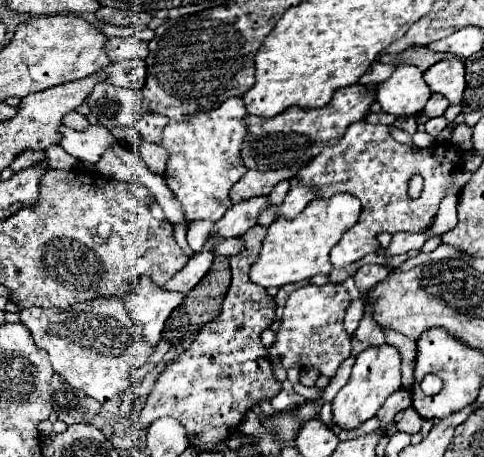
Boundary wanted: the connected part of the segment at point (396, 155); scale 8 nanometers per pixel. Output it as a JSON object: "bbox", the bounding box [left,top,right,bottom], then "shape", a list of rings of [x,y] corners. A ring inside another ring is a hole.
{"bbox":[297,120,461,268],"shape":[[[361,120],[347,128],[347,134],[339,144],[323,148],[309,166],[299,170],[297,178],[301,184],[317,184],[319,198],[331,198],[339,192],[349,192],[361,200],[363,210],[359,222],[349,228],[339,244],[331,250],[333,268],[345,268],[361,260],[365,254],[377,252],[377,236],[381,232],[427,232],[437,218],[441,200],[453,186],[453,172],[459,168],[461,152],[451,144],[435,144],[415,152],[411,146],[393,140],[387,126],[373,126]],[[413,174],[421,174],[425,180],[425,188],[419,198],[411,198],[407,194],[407,184]]]}

